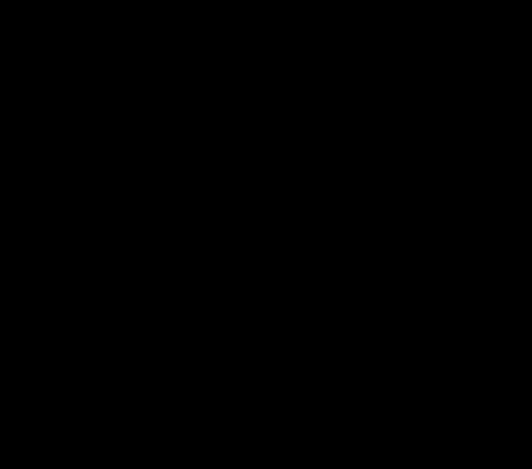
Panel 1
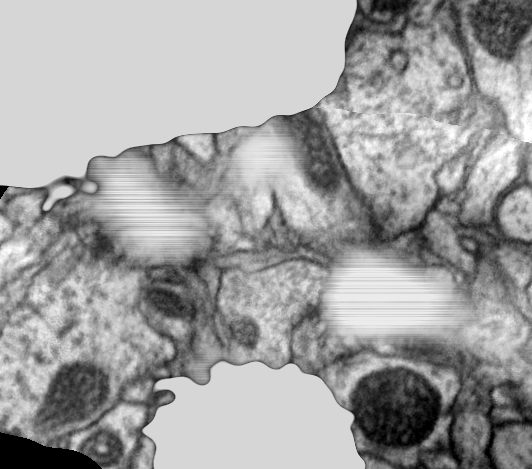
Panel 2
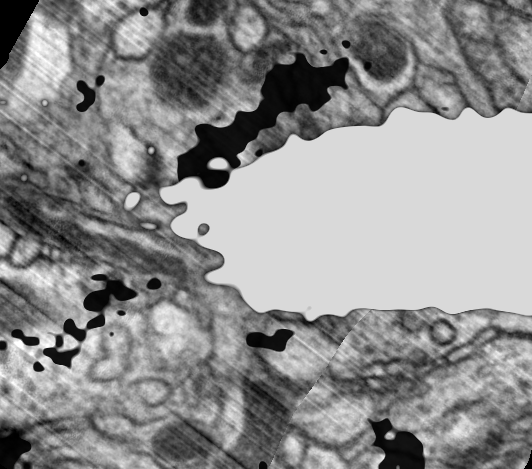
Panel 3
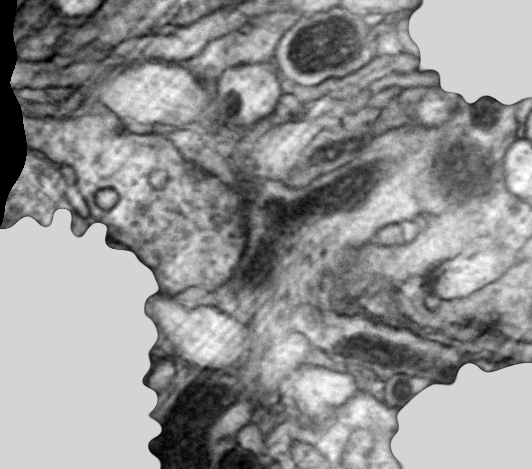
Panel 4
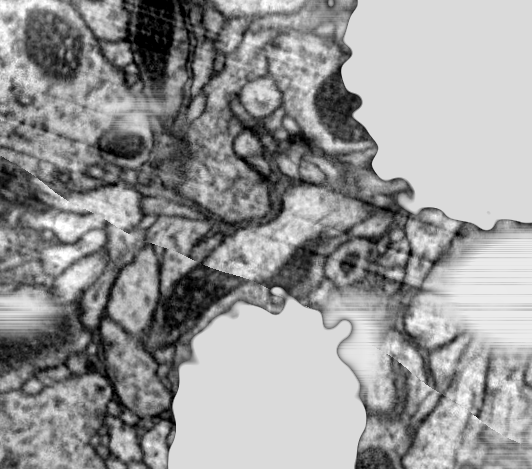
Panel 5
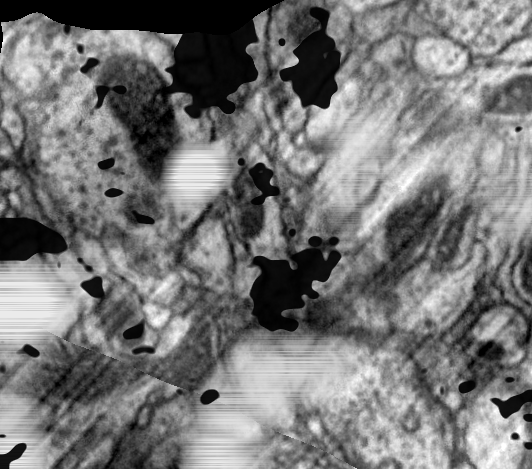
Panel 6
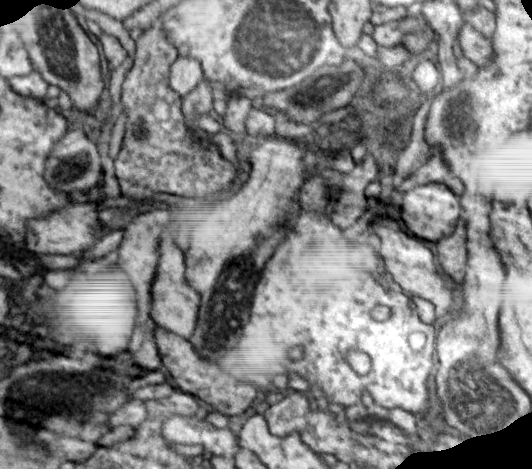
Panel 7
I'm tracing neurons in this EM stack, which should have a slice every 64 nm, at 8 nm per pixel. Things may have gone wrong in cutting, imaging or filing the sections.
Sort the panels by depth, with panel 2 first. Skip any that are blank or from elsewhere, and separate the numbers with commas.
2, 7, 5, 3, 4, 6

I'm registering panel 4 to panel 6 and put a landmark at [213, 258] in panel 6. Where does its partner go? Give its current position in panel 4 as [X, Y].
[310, 384]

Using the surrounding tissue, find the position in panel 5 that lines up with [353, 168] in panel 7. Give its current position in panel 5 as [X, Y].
[382, 251]

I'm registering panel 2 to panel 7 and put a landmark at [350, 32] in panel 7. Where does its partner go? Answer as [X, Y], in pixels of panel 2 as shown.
[469, 402]

